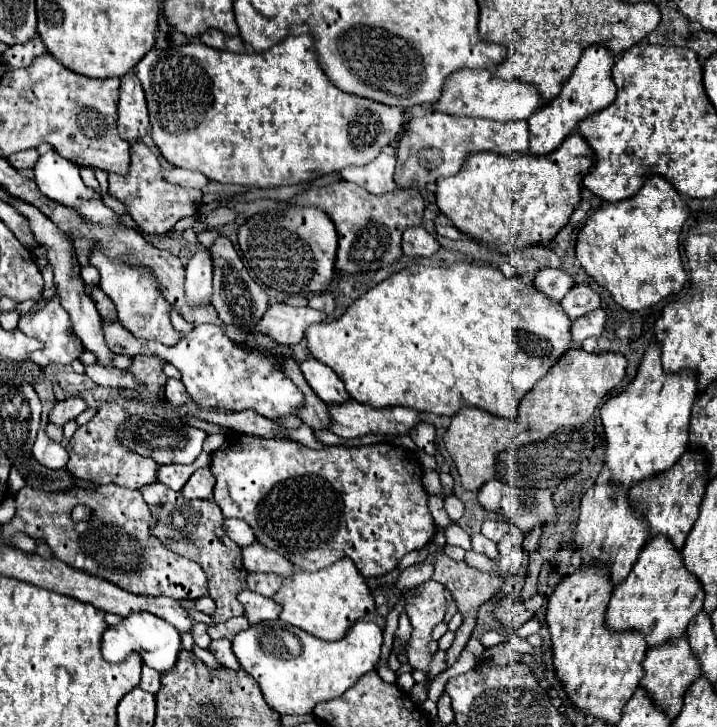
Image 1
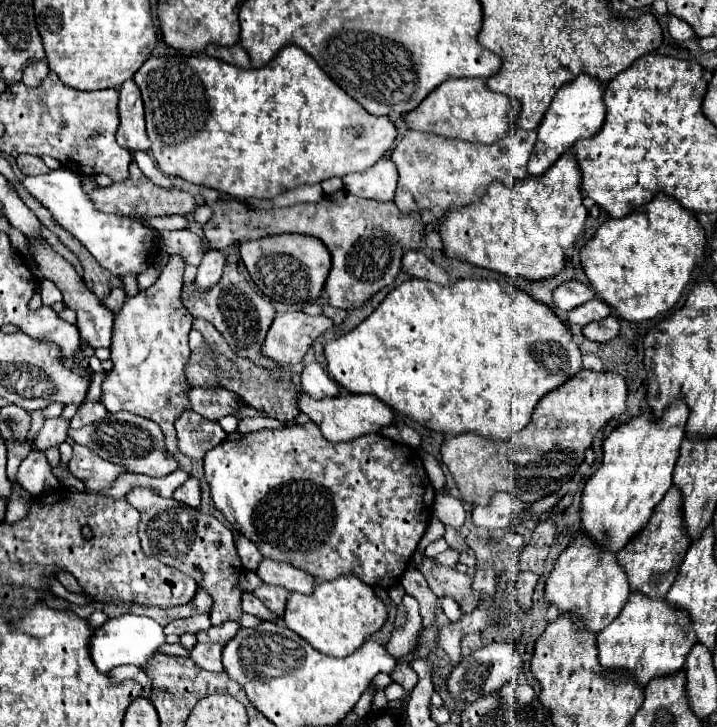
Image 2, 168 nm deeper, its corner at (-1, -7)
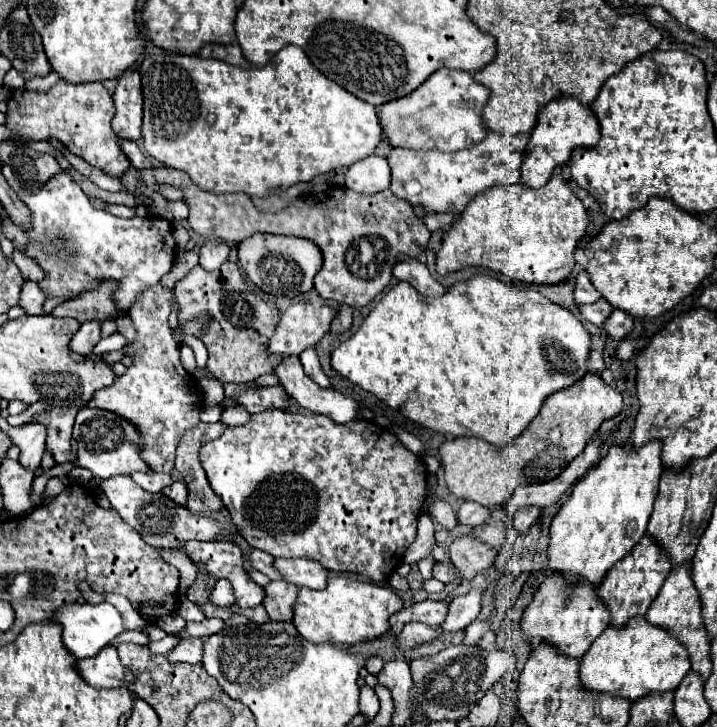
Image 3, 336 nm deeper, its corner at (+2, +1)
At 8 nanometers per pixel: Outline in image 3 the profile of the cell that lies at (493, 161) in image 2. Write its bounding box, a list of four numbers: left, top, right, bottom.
[388,132,530,216]

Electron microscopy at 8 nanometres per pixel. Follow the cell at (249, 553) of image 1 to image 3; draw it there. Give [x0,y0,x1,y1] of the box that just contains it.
[274,558,328,590]

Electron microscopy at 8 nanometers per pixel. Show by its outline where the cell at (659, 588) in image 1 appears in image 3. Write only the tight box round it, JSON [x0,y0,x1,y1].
[580,618,690,702]

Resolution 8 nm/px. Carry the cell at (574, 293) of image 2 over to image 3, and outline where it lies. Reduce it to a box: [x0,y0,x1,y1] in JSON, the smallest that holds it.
[574,272,598,304]

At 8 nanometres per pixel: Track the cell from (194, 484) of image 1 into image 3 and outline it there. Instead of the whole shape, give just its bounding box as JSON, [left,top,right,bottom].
[162,482,188,506]

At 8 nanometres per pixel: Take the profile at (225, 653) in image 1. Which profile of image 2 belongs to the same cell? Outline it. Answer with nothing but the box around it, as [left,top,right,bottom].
[191,642,223,672]

